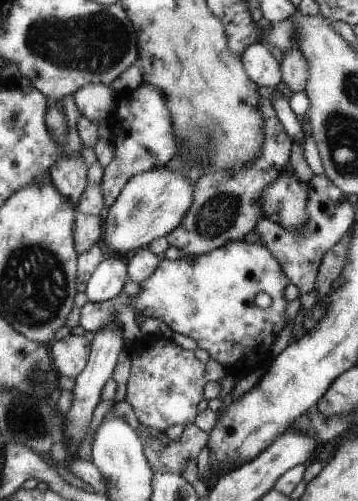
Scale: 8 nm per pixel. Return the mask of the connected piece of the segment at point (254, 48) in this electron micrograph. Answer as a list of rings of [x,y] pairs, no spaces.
[[[262,42],[248,47],[240,59],[247,77],[256,83],[256,86],[276,88],[282,82],[283,75],[280,75],[279,63]]]

